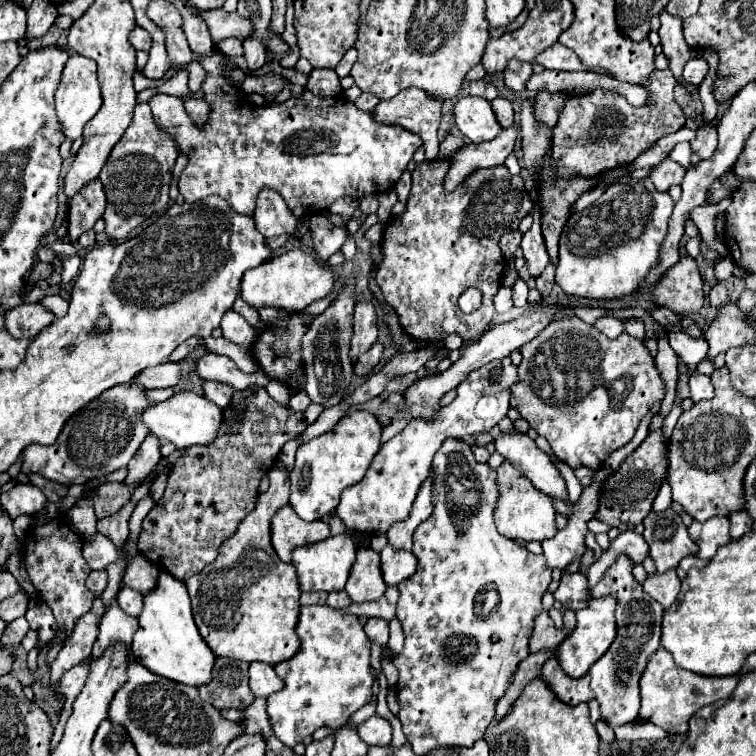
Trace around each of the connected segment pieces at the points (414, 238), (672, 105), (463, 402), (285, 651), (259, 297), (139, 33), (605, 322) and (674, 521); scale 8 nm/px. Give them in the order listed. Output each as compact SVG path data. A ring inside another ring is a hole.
M447 160L421 162L411 172L413 188L407 200L407 210L399 216L401 224L387 224L381 242L383 260L377 264L377 284L385 300L399 314L403 330L421 342L445 340L451 334L459 334L465 342L477 340L489 330L491 318L495 314L493 296L501 286L505 272L505 258L499 248L499 238L503 232L515 230L521 218L531 210L531 194L525 190L521 176L511 176L505 166L475 172L467 184L461 184L455 192L443 192L443 172L447 172ZM467 288L479 288L483 292L483 304L471 314L463 314L457 306L457 298Z
M655 70L645 88L653 97L653 104L635 108L617 92L591 92L587 96L573 96L565 100L559 120L553 128L553 160L555 172L561 178L599 176L605 170L629 166L645 148L661 136L677 132L685 124L685 114L673 100L677 80L669 70Z
M505 356L503 360L493 360L491 364L473 370L457 386L457 398L449 406L437 410L431 420L411 420L403 432L385 442L375 454L365 478L359 484L343 490L335 514L343 520L345 528L349 532L373 536L387 532L391 524L405 520L411 512L423 480L429 476L433 456L439 450L441 442L447 436L463 438L495 428L499 420L507 416L507 410L511 406L511 386L517 382L519 374L517 366L511 362L511 356Z
M277 464L279 468L269 472L269 490L259 494L255 510L243 518L237 532L221 544L215 562L185 582L199 634L217 656L277 664L299 650L299 638L295 636L301 608L299 582L295 568L281 562L271 546L271 518L289 504L287 474L283 464Z
M291 250L247 270L241 280L241 298L253 308L277 306L287 312L299 312L311 302L325 298L331 292L333 282L335 276L327 266L319 266L319 262L303 250Z
M135 26L133 32L129 34L129 42L131 42L131 46L135 50L145 50L147 52L151 48L151 36L149 36L149 32L139 28L139 26Z
M607 316L607 318L599 318L599 320L595 322L595 328L597 328L599 332L603 332L607 338L617 338L617 336L625 330L625 322Z
M669 508L669 540L655 536L659 516L661 516L661 512L651 512L643 520L643 526L645 526L643 536L649 544L649 554L655 560L657 570L665 572L669 568L677 568L681 558L695 554L695 542L691 540L687 526L681 522L681 516L677 512L673 512L671 508Z

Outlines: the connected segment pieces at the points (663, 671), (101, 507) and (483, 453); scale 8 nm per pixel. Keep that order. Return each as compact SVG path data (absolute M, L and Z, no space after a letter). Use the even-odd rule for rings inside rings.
M659 646L655 656L649 660L643 676L641 676L641 710L639 718L647 720L655 726L661 726L667 734L685 734L689 718L703 706L729 698L735 690L739 676L727 676L723 680L707 680L705 676L691 672L683 672L683 668L677 668L671 660L671 654Z
M109 482L109 484L99 486L93 492L97 518L105 518L105 516L115 514L125 502L129 502L131 494L133 494L133 488L127 488L121 482Z
M493 442L487 444L487 446L477 446L477 444L473 446L473 454L475 454L477 462L487 462L493 452L495 452L495 444Z

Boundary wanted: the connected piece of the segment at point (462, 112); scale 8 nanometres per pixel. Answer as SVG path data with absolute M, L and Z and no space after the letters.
M461 96L453 112L455 112L455 124L461 130L461 134L475 144L493 140L503 130L495 120L491 104L483 98Z

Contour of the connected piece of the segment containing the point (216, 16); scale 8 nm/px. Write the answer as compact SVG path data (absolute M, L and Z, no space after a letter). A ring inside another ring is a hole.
M217 8L217 10L205 10L205 12L195 10L195 14L207 22L213 42L221 42L231 36L245 40L251 34L251 20L241 18L237 12L225 12L223 8Z

